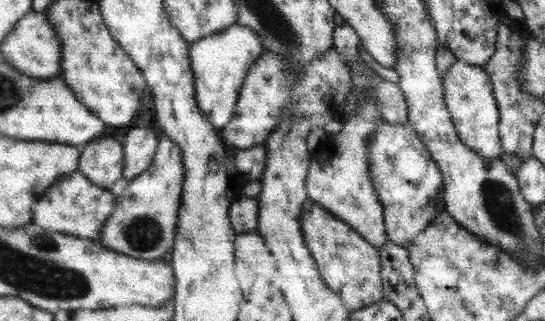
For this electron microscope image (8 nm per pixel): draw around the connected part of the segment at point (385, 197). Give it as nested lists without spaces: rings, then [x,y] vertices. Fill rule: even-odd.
[[[383,121],[377,126],[371,140],[367,142],[370,176],[384,209],[386,235],[394,244],[403,247],[418,237],[418,234],[422,233],[431,220],[434,220],[438,213],[445,208],[442,173],[420,139],[417,130],[414,130],[408,123],[396,125]],[[406,146],[408,146],[408,164],[410,164],[410,148],[414,148],[418,154],[424,154],[424,158],[426,158],[428,168],[424,172],[424,176],[418,178],[416,182],[406,180],[404,174],[400,174],[402,170],[394,168],[396,154],[400,150],[404,150]]]

